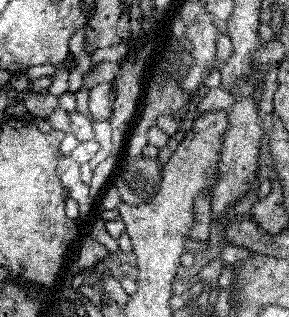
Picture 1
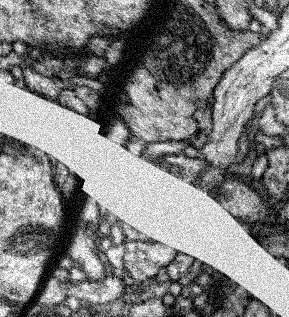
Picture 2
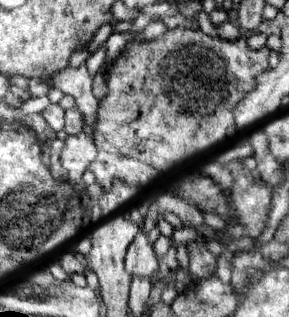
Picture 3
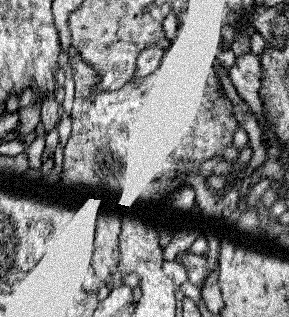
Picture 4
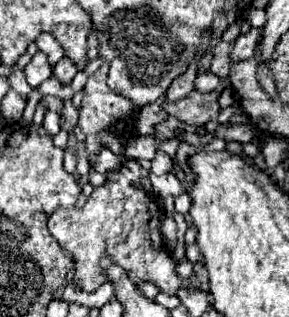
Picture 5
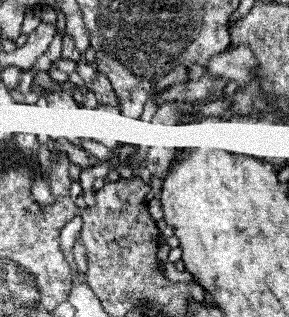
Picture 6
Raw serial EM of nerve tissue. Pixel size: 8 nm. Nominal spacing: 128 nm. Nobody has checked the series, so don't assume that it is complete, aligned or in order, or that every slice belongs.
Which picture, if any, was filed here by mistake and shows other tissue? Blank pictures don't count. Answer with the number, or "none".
none

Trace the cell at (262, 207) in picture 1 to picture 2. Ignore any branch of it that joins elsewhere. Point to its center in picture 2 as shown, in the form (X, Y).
(284, 166)

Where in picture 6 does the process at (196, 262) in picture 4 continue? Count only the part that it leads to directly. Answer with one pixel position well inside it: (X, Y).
(206, 314)

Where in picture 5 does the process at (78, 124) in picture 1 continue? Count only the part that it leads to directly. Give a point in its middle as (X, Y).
(40, 69)

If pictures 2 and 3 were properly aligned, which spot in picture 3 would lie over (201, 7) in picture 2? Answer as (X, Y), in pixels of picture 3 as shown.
(220, 46)

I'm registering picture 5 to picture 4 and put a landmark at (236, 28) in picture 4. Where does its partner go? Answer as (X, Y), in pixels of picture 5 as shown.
(228, 10)

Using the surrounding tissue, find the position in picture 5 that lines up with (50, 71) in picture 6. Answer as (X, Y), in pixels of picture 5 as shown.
(49, 88)

